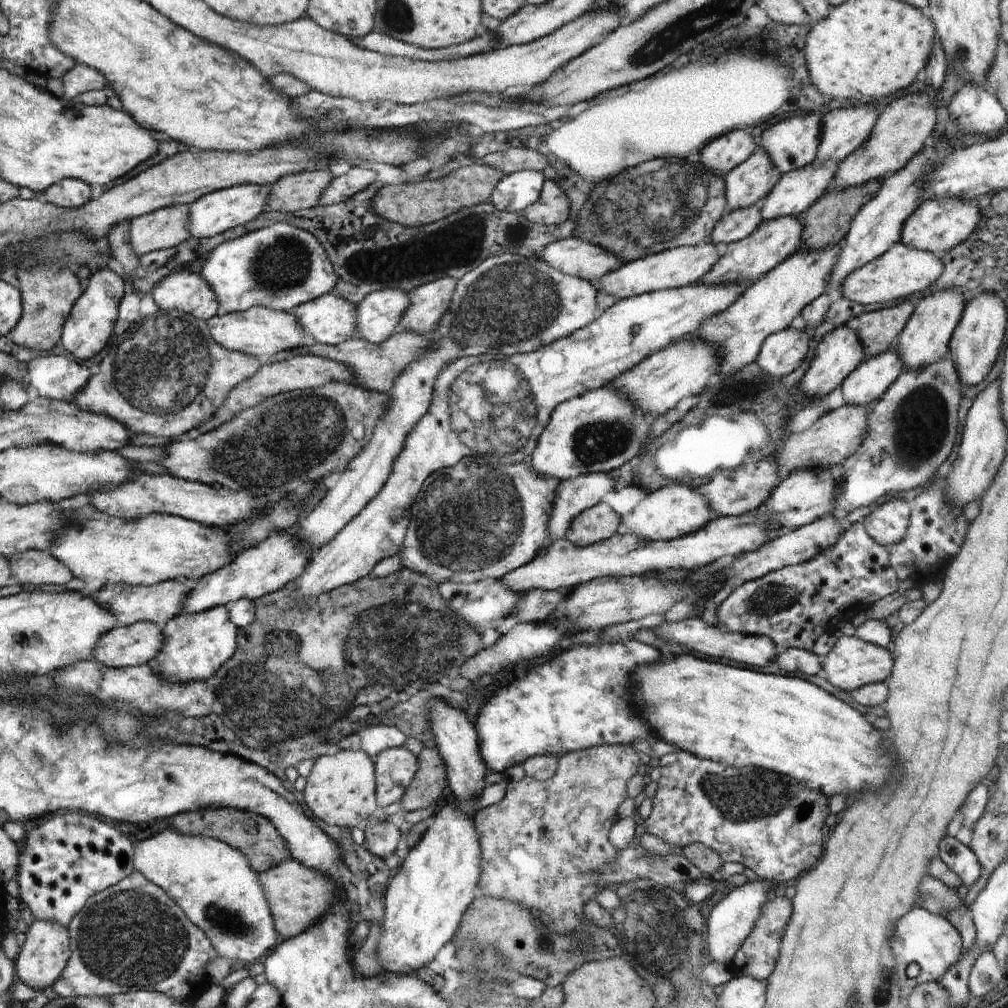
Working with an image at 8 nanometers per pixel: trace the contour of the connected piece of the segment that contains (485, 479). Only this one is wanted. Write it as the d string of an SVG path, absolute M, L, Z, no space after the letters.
M476 455L464 457L458 461L453 467L446 467L430 474L423 482L422 488L419 490L418 496L412 503L410 511L409 525L398 552L401 558L400 567L410 568L414 572L426 575L434 582L442 584L443 582L455 582L456 584L474 584L486 578L494 580L501 579L505 574L512 572L518 567L528 564L537 554L538 550L542 548L544 542L548 542L547 529L549 518L554 506L554 497L557 486L559 485L559 478L539 475L531 465L531 462L515 462L506 465L499 465L493 462L491 465L482 465Z

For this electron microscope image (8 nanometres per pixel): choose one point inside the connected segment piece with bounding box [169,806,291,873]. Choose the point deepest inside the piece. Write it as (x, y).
(255, 836)

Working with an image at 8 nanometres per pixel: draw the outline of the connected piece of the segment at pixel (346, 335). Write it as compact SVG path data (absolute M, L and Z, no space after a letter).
M326 293L292 309L303 329L318 343L342 344L356 336L356 305L337 294Z

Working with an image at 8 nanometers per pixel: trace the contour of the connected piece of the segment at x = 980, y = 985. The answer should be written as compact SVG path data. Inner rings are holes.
M993 950L982 952L969 975L969 992L972 997L982 998L996 988L1003 979L1002 970L999 967Z

